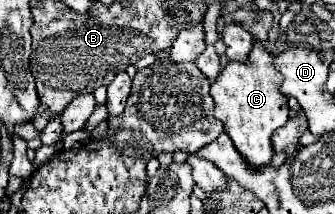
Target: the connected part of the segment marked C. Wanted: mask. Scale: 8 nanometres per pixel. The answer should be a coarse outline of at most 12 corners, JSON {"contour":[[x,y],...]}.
{"contour":[[260,41],[210,87],[250,169],[270,165],[288,121],[282,75]]}

